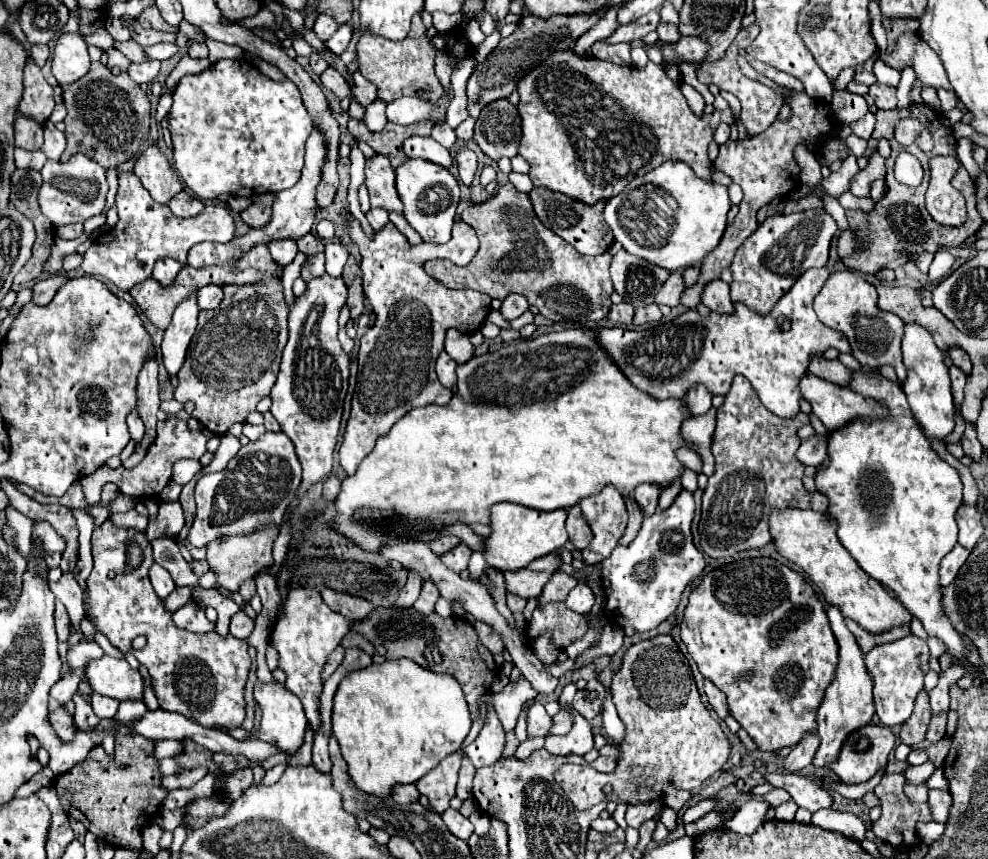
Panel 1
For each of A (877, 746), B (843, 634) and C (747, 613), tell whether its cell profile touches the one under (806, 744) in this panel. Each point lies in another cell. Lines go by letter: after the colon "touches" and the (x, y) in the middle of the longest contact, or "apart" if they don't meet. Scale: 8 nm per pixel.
A: apart
B: touches (817, 749)
C: touches (802, 736)

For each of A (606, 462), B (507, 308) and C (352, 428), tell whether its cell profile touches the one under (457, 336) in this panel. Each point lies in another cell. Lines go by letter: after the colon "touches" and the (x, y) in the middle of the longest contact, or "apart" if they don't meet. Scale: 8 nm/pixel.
A: touches (466, 360)
B: apart
C: touches (457, 330)

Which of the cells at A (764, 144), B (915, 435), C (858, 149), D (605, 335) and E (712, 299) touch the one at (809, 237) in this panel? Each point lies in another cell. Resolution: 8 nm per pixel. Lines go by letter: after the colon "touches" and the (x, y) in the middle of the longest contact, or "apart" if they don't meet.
A: touches (741, 244)
B: apart
C: apart
D: touches (779, 297)
E: touches (730, 294)

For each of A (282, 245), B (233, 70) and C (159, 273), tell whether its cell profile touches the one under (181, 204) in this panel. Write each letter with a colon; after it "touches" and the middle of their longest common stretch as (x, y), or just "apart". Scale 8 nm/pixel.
A: apart
B: touches (193, 193)
C: apart

